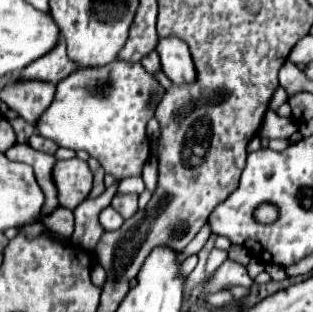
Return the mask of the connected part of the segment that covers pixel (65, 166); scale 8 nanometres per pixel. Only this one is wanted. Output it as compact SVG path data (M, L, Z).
M79 158L57 160L53 166L53 182L57 188L59 204L73 210L87 198L93 184L93 174L87 162Z

